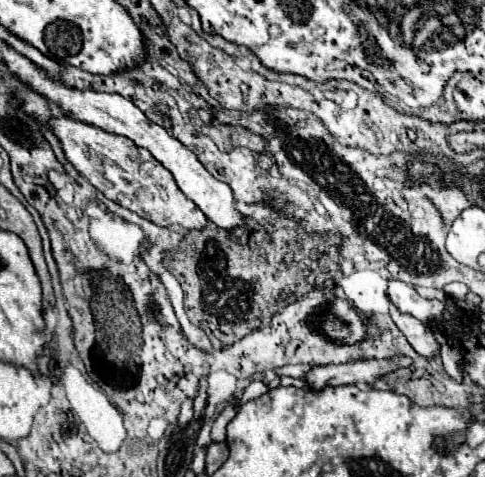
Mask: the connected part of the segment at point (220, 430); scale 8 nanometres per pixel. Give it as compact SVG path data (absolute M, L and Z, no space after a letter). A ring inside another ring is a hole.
M234 400L234 402L230 402L230 406L226 406L226 410L222 410L222 414L214 420L212 432L210 432L212 442L224 442L224 438L226 438L226 424L236 416L238 408L240 408L240 404L238 404L238 400Z

